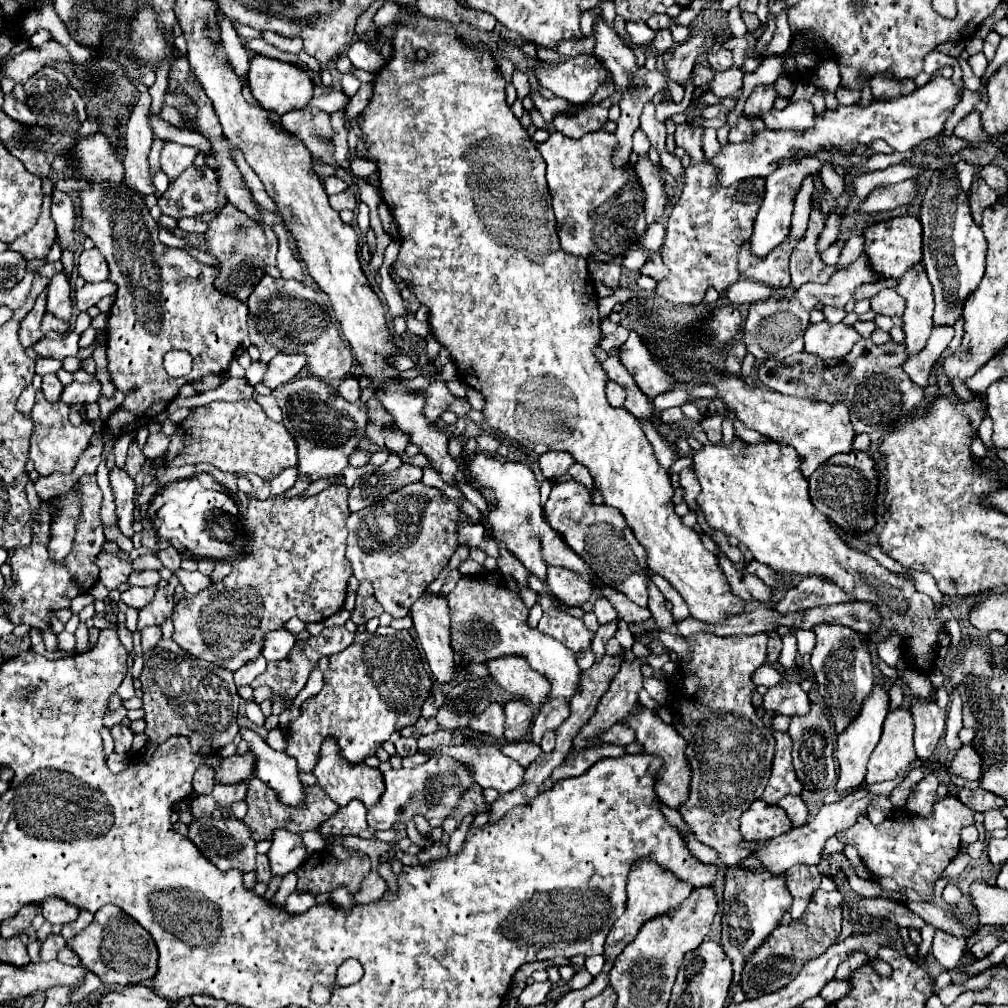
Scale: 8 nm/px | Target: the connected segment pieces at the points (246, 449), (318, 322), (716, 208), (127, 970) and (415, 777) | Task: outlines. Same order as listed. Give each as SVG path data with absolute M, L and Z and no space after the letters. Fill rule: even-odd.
M255 400L237 402L211 402L193 408L191 414L177 426L165 454L167 466L187 466L209 462L223 472L257 474L265 484L271 484L285 468L297 464L297 444L283 424L269 420ZM253 412L253 414L251 414ZM273 432L277 432L273 436Z
M263 276L261 282L251 292L249 306L249 340L261 352L261 362L269 362L279 352L303 354L307 356L307 368L313 376L321 380L341 380L351 372L353 354L343 342L337 324L331 320L329 310L325 310L313 298L317 292L303 282Z
M699 162L699 164L689 166L685 170L685 182L681 198L671 210L671 216L669 216L669 222L667 222L665 244L663 244L663 250L661 250L661 256L663 256L663 262L667 264L667 268L669 268L669 274L657 284L655 294L659 298L665 298L665 300L673 302L673 304L683 304L683 302L699 304L709 286L713 286L717 292L723 292L731 284L735 284L739 280L737 248L751 238L753 220L755 220L757 210L761 206L763 192L765 192L765 180L763 178L755 178L755 180L747 180L747 182L723 188L717 180L716 167L709 162Z
M103 906L99 912L95 912L93 924L79 932L69 942L69 948L77 952L83 966L99 976L103 984L139 984L155 978L157 972L159 952L155 948L155 940L151 940L151 934L117 906Z
M431 756L425 764L411 770L389 770L383 774L385 792L375 808L367 812L367 822L373 830L391 830L397 824L405 824L421 814L431 828L441 828L441 824L451 816L457 808L463 792L475 786L471 776L471 768L467 764L459 764L459 760L451 760L449 756Z

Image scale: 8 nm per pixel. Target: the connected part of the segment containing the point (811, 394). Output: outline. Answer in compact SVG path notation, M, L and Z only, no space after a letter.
M859 340L851 352L843 358L819 360L815 356L807 356L805 352L793 354L785 360L765 360L757 362L759 380L779 394L809 398L819 402L847 404L851 412L851 424L857 434L861 432L885 432L897 428L905 420L905 416L913 416L913 410L923 406L927 400L925 390L901 370L901 364L907 360L905 344L895 344L889 340L887 344L873 344L871 340Z

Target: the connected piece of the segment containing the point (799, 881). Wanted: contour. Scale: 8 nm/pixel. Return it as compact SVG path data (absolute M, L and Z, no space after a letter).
M795 866L785 874L785 878L787 888L793 894L793 906L789 912L793 918L799 918L803 916L813 892L819 888L823 874L817 866Z

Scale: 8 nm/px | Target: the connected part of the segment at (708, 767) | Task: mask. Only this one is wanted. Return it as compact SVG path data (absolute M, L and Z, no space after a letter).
M697 632L695 636L689 636L687 642L693 656L687 664L681 664L683 686L679 698L673 698L673 726L689 742L685 754L689 756L693 770L691 794L689 800L679 808L679 812L695 832L697 840L719 852L719 858L725 866L735 866L741 858L751 854L751 850L743 846L745 840L739 834L739 816L749 804L761 798L771 776L771 760L775 756L773 732L757 718L757 712L751 702L751 696L757 690L751 676L767 660L767 640L769 636L765 632L753 636L737 634L725 638L715 636L711 632Z

